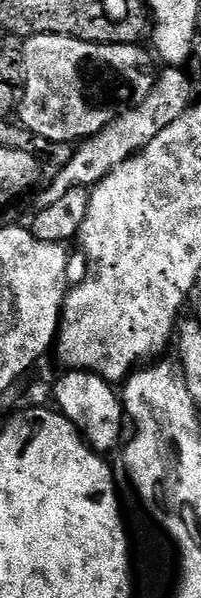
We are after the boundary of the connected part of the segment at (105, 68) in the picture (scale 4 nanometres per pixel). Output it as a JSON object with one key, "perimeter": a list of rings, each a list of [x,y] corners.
{"perimeter":[[[33,34],[21,46],[20,70],[26,73],[26,99],[20,102],[27,118],[24,125],[48,142],[74,144],[92,137],[127,107],[143,102],[154,87],[155,59],[138,44],[121,46]]]}

